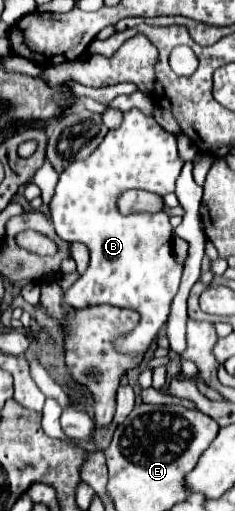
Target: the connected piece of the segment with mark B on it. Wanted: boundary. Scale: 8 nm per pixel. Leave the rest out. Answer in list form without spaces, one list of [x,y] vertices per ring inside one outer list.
[[[132,110],[132,112],[126,112],[124,114],[124,122],[116,128],[116,130],[110,130],[104,138],[104,142],[96,148],[94,154],[90,154],[88,158],[84,160],[78,160],[78,162],[72,162],[62,174],[60,174],[60,180],[58,180],[58,186],[56,186],[56,194],[50,202],[50,216],[54,220],[54,226],[56,226],[56,232],[62,240],[73,243],[73,242],[84,242],[88,246],[90,252],[90,261],[88,265],[88,270],[78,278],[78,282],[68,290],[64,292],[64,306],[66,308],[86,308],[86,306],[94,306],[94,304],[112,304],[112,306],[120,306],[120,308],[132,308],[136,312],[140,312],[140,324],[136,326],[136,330],[130,334],[130,336],[124,336],[116,346],[120,350],[126,350],[130,354],[140,354],[140,352],[146,352],[148,346],[152,344],[152,340],[158,336],[160,328],[164,326],[164,322],[168,320],[168,314],[170,314],[170,304],[172,304],[172,298],[176,296],[178,292],[178,286],[180,286],[180,276],[182,276],[182,266],[174,262],[174,256],[172,256],[172,246],[170,246],[170,238],[172,238],[172,226],[168,222],[168,216],[166,214],[134,214],[134,216],[122,216],[118,210],[116,210],[116,200],[118,196],[124,192],[124,190],[130,189],[143,189],[147,191],[154,192],[160,196],[165,196],[166,194],[173,193],[175,191],[175,182],[184,166],[184,160],[178,156],[178,148],[176,148],[176,138],[174,134],[166,132],[154,118],[150,116],[144,116],[140,110]]]

